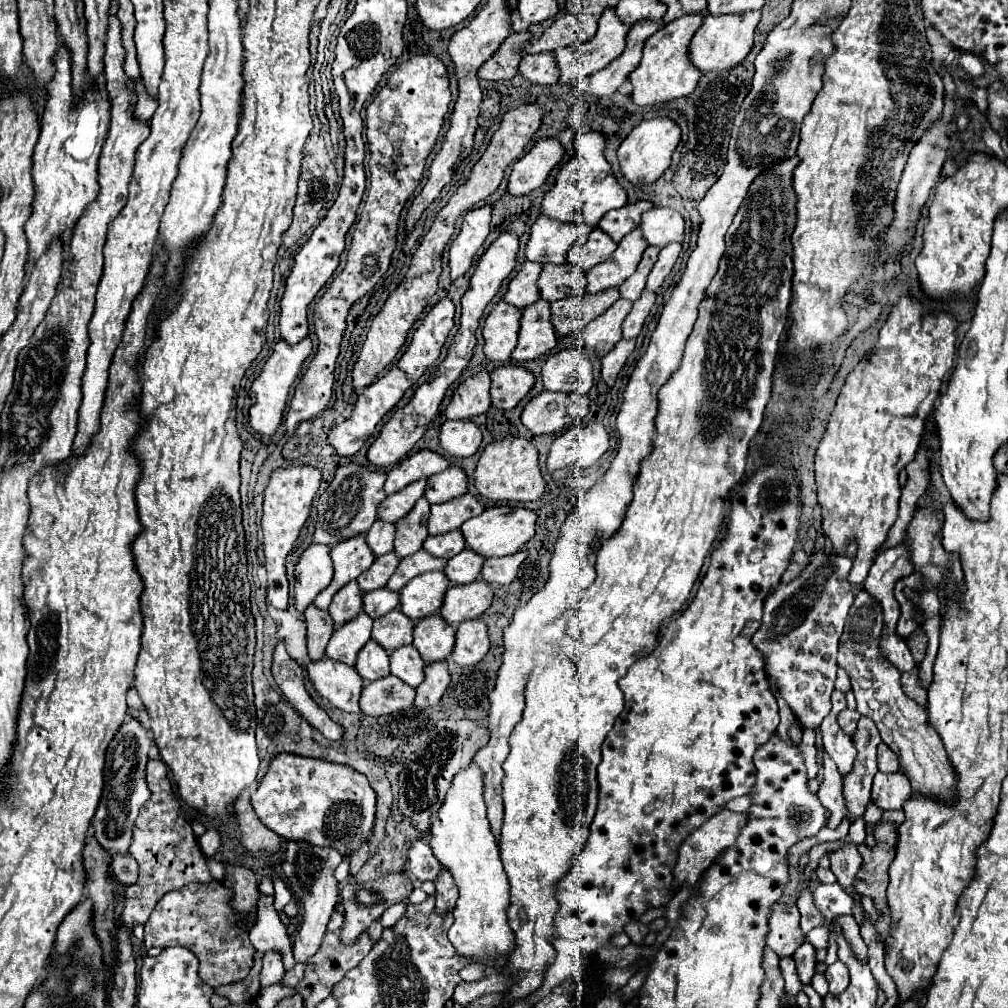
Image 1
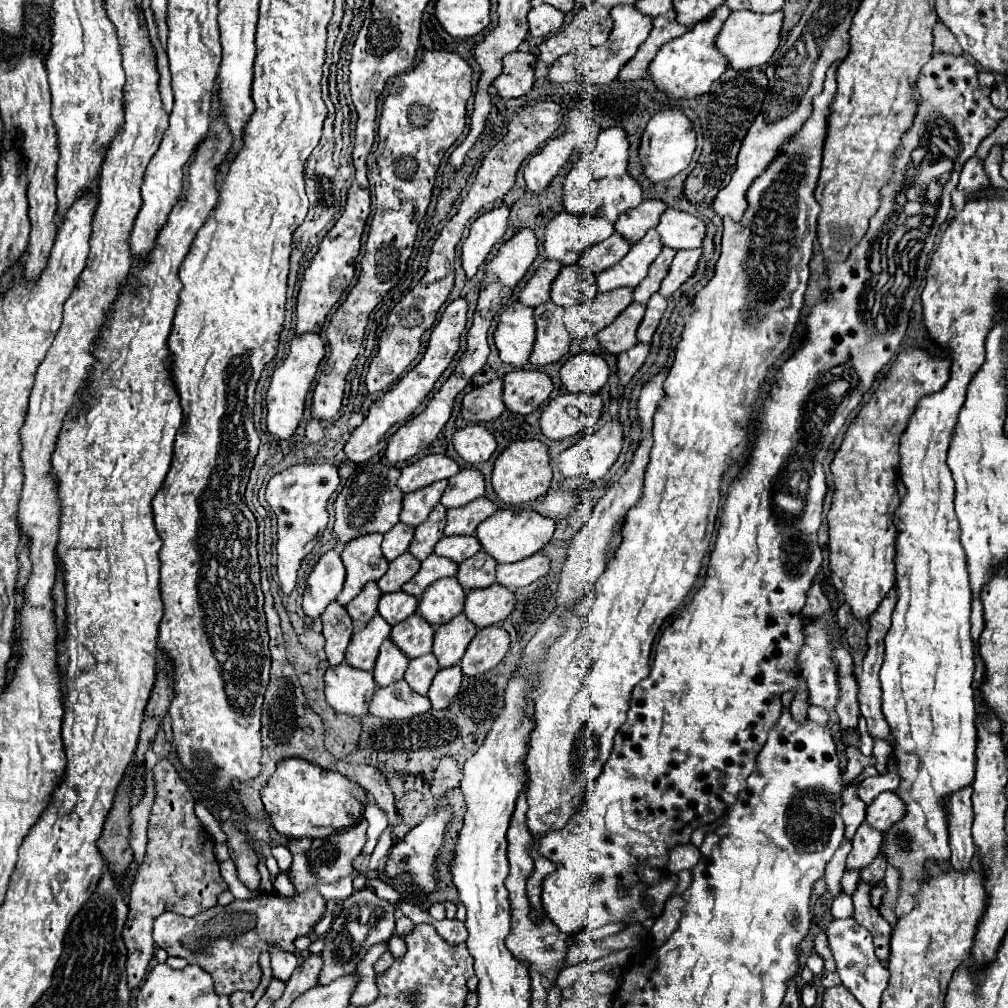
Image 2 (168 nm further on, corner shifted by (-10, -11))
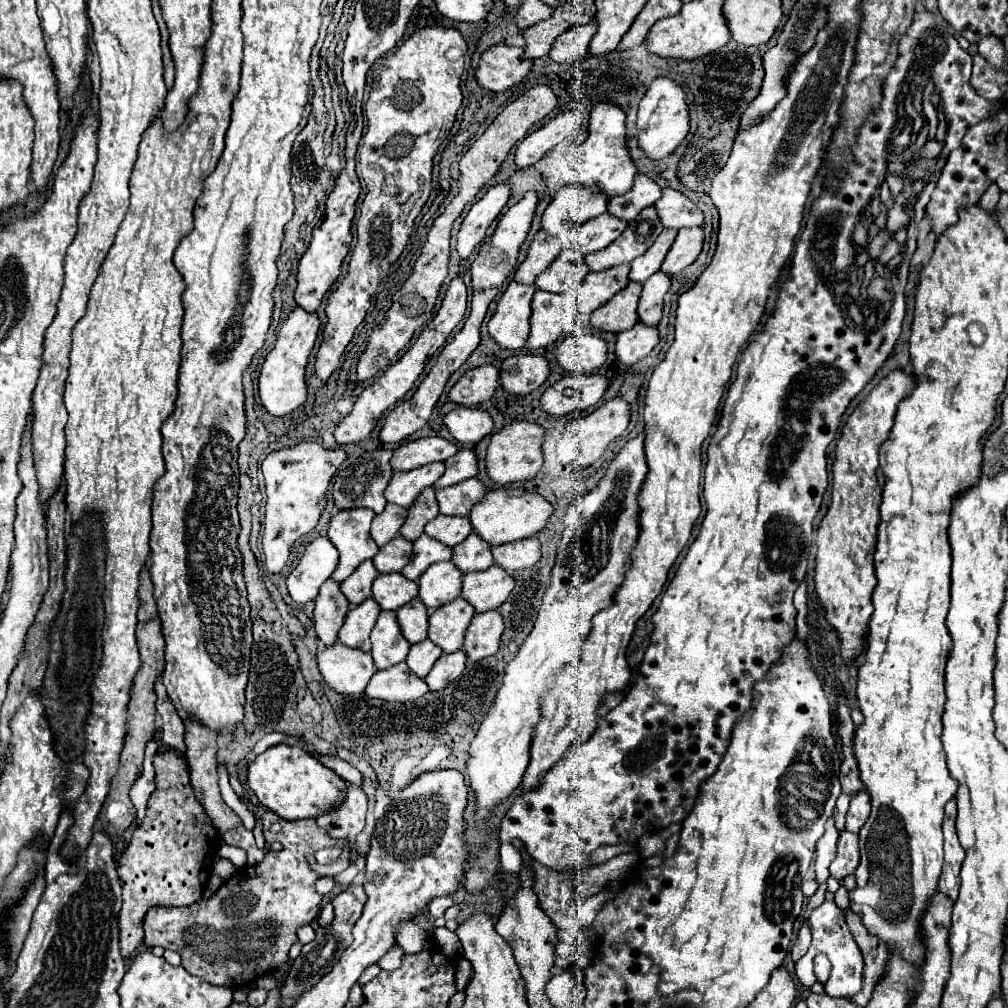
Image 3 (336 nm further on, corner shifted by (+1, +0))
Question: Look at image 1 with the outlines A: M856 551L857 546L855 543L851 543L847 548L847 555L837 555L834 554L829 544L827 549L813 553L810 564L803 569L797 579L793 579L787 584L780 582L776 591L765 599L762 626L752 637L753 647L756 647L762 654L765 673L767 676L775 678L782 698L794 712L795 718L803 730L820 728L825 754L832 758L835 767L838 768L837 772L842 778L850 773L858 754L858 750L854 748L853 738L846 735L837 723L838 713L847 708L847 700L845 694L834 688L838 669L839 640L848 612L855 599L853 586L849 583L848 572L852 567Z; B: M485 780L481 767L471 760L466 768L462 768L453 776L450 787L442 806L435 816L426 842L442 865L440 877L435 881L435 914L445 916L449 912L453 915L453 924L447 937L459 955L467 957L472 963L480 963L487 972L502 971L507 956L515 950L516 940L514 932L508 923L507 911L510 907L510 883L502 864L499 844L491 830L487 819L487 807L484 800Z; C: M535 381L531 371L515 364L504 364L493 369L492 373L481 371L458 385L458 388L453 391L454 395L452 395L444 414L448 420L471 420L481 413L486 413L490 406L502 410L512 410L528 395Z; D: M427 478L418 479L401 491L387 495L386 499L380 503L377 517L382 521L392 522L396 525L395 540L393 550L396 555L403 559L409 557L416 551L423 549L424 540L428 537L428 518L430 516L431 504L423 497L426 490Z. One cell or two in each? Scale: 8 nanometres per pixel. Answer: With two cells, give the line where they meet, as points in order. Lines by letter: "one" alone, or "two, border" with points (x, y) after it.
A: two, border (835, 690), (830, 695), (831, 707), (829, 713), (819, 726)
B: two, border (442, 868), (449, 873), (457, 889), (457, 897), (452, 911)
C: two, border (489, 373), (490, 386), (488, 392), (491, 405)
D: two, border (422, 496), (415, 501), (408, 512), (395, 524)

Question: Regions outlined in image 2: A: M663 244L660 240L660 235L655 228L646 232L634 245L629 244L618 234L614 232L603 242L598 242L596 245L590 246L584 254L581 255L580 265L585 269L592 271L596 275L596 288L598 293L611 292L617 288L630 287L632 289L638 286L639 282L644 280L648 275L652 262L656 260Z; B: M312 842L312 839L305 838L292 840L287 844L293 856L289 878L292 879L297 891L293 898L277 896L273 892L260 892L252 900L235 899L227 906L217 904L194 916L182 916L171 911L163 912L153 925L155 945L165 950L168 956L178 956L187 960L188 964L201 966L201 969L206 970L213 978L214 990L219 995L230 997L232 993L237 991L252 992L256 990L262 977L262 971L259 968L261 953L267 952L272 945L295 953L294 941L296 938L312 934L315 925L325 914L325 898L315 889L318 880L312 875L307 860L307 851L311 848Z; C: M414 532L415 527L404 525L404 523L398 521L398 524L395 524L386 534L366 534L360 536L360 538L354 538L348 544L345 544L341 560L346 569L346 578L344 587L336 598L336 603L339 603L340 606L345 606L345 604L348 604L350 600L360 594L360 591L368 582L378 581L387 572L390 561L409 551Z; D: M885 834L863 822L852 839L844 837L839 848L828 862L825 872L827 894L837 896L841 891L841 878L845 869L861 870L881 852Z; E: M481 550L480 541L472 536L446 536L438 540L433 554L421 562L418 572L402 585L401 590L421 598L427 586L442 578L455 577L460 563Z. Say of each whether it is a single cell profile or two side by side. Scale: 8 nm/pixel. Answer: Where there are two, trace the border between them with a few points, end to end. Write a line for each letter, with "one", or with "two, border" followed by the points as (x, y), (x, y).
A: two, border (631, 245), (625, 255), (616, 263), (595, 274)
B: one
C: two, border (383, 535), (380, 545), (381, 553), (389, 562)
D: two, border (851, 839), (851, 849), (846, 854), (844, 862), (846, 868)
E: two, border (433, 554), (447, 557), (458, 565)

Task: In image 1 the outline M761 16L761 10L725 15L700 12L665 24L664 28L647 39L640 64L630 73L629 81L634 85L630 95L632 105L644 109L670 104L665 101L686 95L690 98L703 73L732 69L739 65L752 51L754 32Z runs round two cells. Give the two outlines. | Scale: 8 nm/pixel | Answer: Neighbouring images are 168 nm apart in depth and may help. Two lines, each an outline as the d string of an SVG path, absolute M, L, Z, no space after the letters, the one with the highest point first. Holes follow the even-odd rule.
M761 10L747 11L742 14L711 15L705 14L702 25L689 45L689 59L703 73L727 70L736 67L752 51L754 32L760 23Z
M700 12L674 19L674 22L665 24L664 28L647 39L640 64L629 76L629 81L634 85L630 95L632 105L641 109L652 108L670 104L665 101L672 101L678 97L692 97L703 72L690 61L689 45L704 18L705 14Z

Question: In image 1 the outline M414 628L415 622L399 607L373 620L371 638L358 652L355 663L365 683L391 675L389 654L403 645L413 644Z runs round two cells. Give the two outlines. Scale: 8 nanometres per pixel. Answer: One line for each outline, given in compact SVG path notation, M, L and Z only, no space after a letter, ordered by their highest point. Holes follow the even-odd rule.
M395 607L383 617L373 620L371 638L392 654L403 645L413 644L414 628L415 622Z
M370 638L358 652L355 668L365 683L391 675L389 653Z

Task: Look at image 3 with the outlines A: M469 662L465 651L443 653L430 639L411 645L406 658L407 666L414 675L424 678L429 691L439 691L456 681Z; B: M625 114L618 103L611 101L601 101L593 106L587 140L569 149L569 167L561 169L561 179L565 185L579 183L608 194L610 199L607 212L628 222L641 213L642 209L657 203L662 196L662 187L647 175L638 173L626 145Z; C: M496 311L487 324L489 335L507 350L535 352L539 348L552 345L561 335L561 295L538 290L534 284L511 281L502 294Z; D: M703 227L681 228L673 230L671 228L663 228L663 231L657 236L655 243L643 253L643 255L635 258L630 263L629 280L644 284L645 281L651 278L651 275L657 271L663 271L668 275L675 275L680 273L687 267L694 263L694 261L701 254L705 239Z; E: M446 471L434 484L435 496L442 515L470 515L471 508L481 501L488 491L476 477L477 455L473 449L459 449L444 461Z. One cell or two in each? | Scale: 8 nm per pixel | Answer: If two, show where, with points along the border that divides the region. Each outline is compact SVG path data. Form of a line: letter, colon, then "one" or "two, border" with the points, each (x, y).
A: two, border (442, 652), (432, 665), (424, 678)
B: two, border (637, 171), (634, 174), (632, 185), (623, 193), (615, 194), (610, 198)
C: two, border (537, 289), (531, 299), (529, 334), (524, 345), (525, 350)
D: two, border (678, 230), (660, 264), (660, 269)
E: two, border (475, 476), (454, 484), (434, 489)

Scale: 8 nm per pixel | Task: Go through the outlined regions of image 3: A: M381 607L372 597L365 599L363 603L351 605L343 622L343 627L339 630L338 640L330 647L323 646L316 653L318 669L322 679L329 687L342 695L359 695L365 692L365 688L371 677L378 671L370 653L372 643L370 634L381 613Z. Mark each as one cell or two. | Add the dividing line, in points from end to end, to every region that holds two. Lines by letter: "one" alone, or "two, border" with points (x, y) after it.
A: two, border (338, 640), (351, 647), (369, 652)

